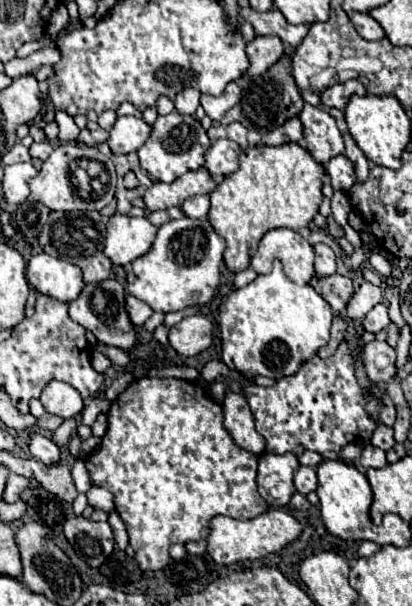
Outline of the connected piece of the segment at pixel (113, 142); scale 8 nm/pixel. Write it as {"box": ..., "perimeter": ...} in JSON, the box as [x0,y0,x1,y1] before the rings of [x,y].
{"box":[107,116,151,154],"perimeter":[[[121,116],[109,132],[107,144],[115,154],[135,152],[149,140],[149,130],[151,126],[145,120],[135,116]]]}

